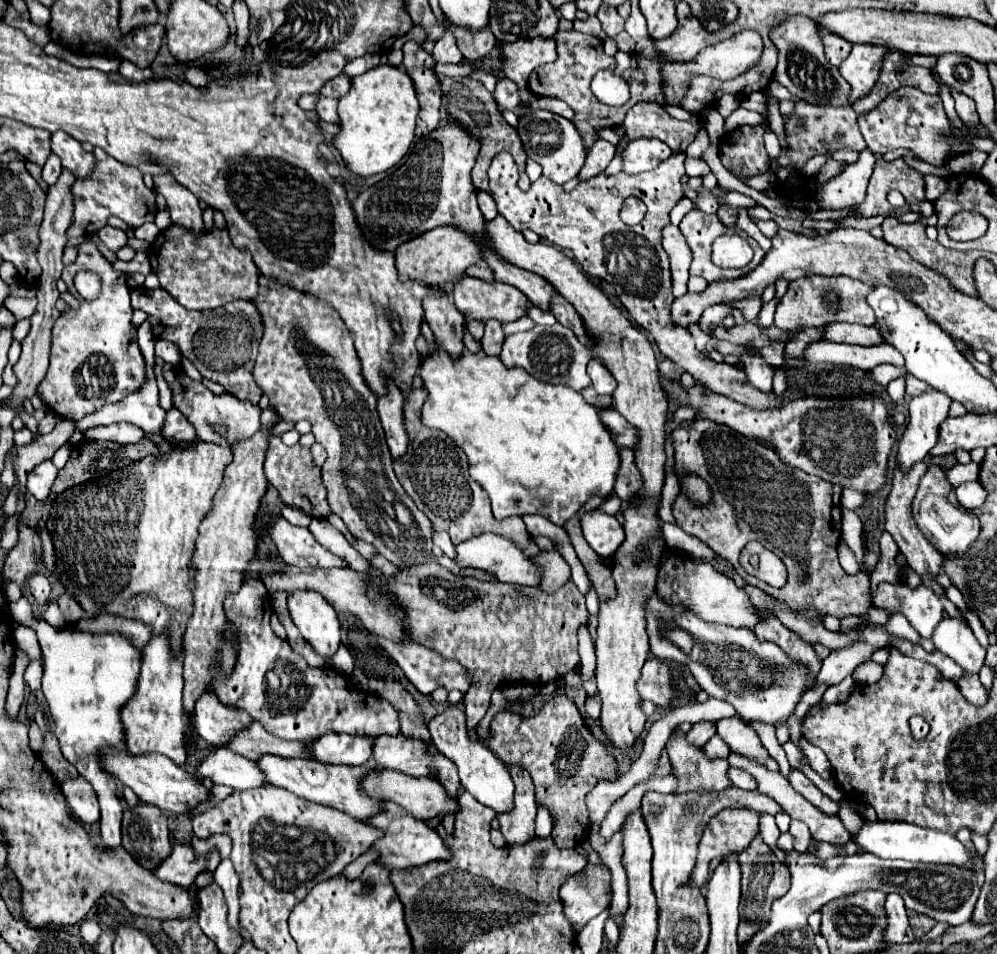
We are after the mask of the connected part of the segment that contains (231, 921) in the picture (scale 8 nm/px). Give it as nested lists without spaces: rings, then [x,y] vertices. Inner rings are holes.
[[[222,859],[218,869],[212,873],[214,875],[214,881],[224,889],[224,895],[226,895],[226,903],[228,903],[228,925],[240,933],[240,917],[238,917],[238,909],[240,909],[240,903],[238,903],[238,875],[232,867],[232,861],[230,859]]]

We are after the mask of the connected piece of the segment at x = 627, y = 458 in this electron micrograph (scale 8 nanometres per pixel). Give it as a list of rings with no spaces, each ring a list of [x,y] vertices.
[[[620,449],[620,469],[618,469],[614,493],[620,499],[630,501],[634,497],[634,493],[640,489],[640,485],[642,485],[642,477],[640,477],[636,463],[634,463],[634,451]]]

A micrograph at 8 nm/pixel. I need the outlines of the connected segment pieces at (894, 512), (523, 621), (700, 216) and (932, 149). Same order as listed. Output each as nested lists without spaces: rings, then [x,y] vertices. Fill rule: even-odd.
[[[920,461],[906,475],[900,473],[900,471],[892,471],[892,491],[890,491],[888,501],[886,501],[886,531],[894,537],[894,541],[900,547],[900,551],[906,555],[908,565],[920,575],[922,583],[924,585],[930,585],[930,589],[934,589],[934,593],[938,593],[938,597],[946,597],[946,589],[934,579],[934,575],[940,575],[942,573],[942,561],[944,561],[944,557],[924,539],[924,535],[920,533],[920,529],[914,523],[912,507],[910,507],[912,497],[914,497],[914,493],[918,489],[918,481],[924,475],[926,467],[928,467],[928,463],[926,461]]]
[[[430,561],[426,565],[414,565],[412,569],[402,569],[394,577],[376,577],[370,573],[360,575],[364,577],[366,593],[370,599],[378,599],[380,595],[396,599],[394,607],[402,613],[406,637],[416,643],[422,643],[428,649],[434,649],[436,653],[442,653],[442,657],[450,657],[450,661],[458,661],[466,667],[470,677],[478,681],[478,685],[474,685],[474,689],[470,689],[470,693],[466,693],[462,699],[470,737],[476,735],[474,729],[486,715],[490,705],[490,693],[496,687],[520,681],[528,681],[532,685],[546,685],[556,679],[562,679],[566,671],[574,669],[580,663],[576,631],[582,623],[588,623],[588,609],[584,605],[584,595],[578,591],[574,581],[568,581],[556,593],[548,595],[538,587],[482,583],[472,577],[456,577],[436,561]]]
[[[692,209],[680,223],[680,231],[686,237],[686,243],[692,249],[692,265],[690,265],[690,275],[700,275],[708,283],[720,281],[720,279],[734,279],[750,273],[764,257],[764,251],[760,245],[748,237],[748,243],[754,249],[754,259],[742,267],[742,269],[722,269],[712,263],[712,243],[716,237],[726,235],[726,233],[740,233],[738,227],[724,227],[716,215],[706,215],[700,209]]]
[[[902,87],[890,93],[884,101],[880,101],[878,107],[874,107],[864,115],[858,115],[858,125],[866,139],[868,149],[880,155],[906,147],[912,149],[930,165],[942,165],[954,151],[962,153],[964,149],[964,145],[958,145],[958,141],[954,141],[954,145],[946,145],[946,141],[942,139],[942,135],[950,133],[950,123],[944,113],[940,97],[922,93],[914,87]]]

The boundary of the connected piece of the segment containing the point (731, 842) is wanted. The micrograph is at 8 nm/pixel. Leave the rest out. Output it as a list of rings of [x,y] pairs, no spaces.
[[[724,809],[716,817],[712,817],[712,821],[706,825],[704,835],[700,839],[698,861],[694,865],[694,877],[690,877],[690,885],[698,887],[698,889],[704,887],[706,881],[708,881],[708,863],[714,857],[722,857],[722,855],[746,849],[756,833],[758,833],[758,813],[756,811],[750,811],[750,809]]]

